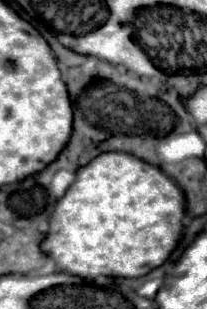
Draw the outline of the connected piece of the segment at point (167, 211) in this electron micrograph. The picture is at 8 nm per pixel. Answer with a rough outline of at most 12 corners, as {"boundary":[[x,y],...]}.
{"boundary":[[101,153],[43,241],[63,271],[143,277],[183,237],[185,193]]}

